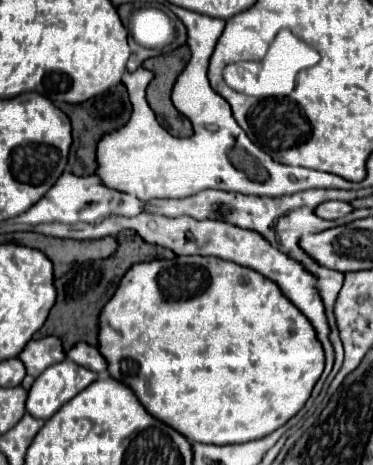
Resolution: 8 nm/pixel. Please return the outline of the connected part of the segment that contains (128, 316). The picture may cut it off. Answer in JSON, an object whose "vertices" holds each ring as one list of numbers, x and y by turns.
{"vertices":[[184,256,184,258,174,258,174,260,152,260,152,262,144,262,144,264,134,264,134,266,122,276,122,280,120,280,120,284,118,284,114,296,104,304,104,308,102,308,100,316,98,316,98,352,100,352,100,354,106,358,106,362,108,362,108,374,110,374,110,378,114,378,114,380,118,380,118,382,122,382,122,384,128,384,128,388,132,388,132,392,134,392,134,386,136,386,136,398,138,398,140,404,150,412,150,416,154,416,156,420,164,422,166,426,172,426,176,432,180,432,182,436,186,436,190,442,204,442,204,444,242,444,242,442,250,442,250,440,254,440,254,438,262,438,262,436,274,432,276,428,280,428,282,424,286,424,294,414,298,414,298,410,300,410,300,408,304,406,304,402,308,400,308,396,310,396,310,392,312,392,316,380,320,378,320,374,322,374,322,370,324,370,324,350,320,348,320,342,316,340,316,332,314,332,312,324,310,324,310,322,306,320,306,316,302,316,300,310,280,292,280,288,278,288,272,280,266,280,264,276,260,276,260,274,254,272,254,270,248,270,248,268,238,266,238,264,234,264,234,262,224,262,224,260,212,258,212,256,210,256,210,258,208,258,208,256]]}

